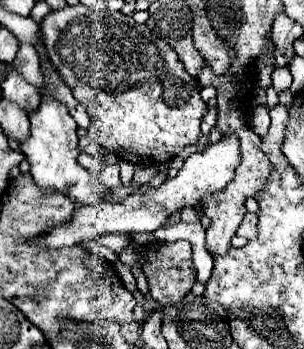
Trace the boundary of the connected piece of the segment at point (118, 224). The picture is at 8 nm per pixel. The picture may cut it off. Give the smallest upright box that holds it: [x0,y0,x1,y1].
[28,134,240,250]

